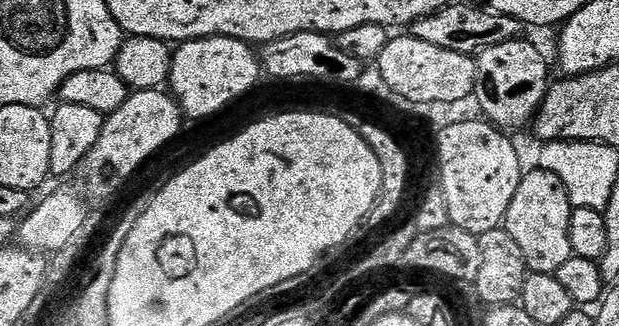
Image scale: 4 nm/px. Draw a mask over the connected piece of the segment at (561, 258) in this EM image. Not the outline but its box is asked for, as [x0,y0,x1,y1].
[504,168,574,275]

